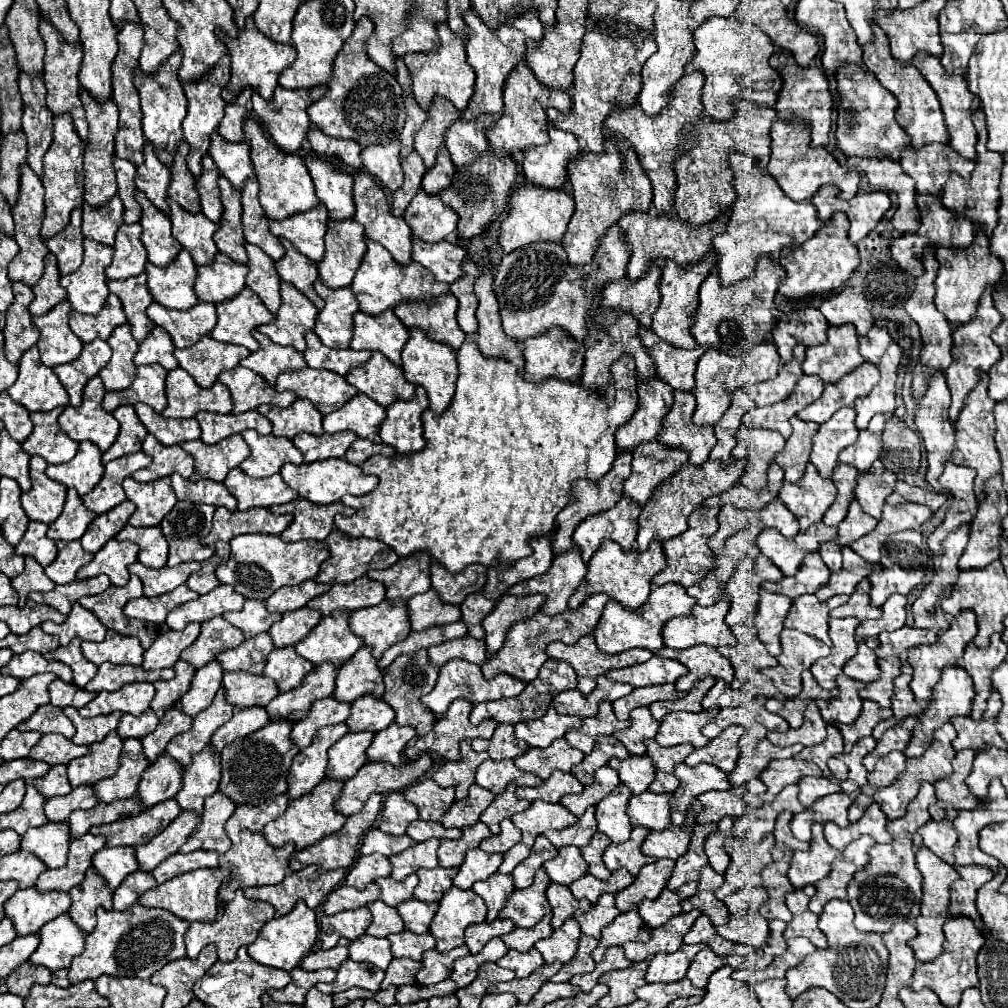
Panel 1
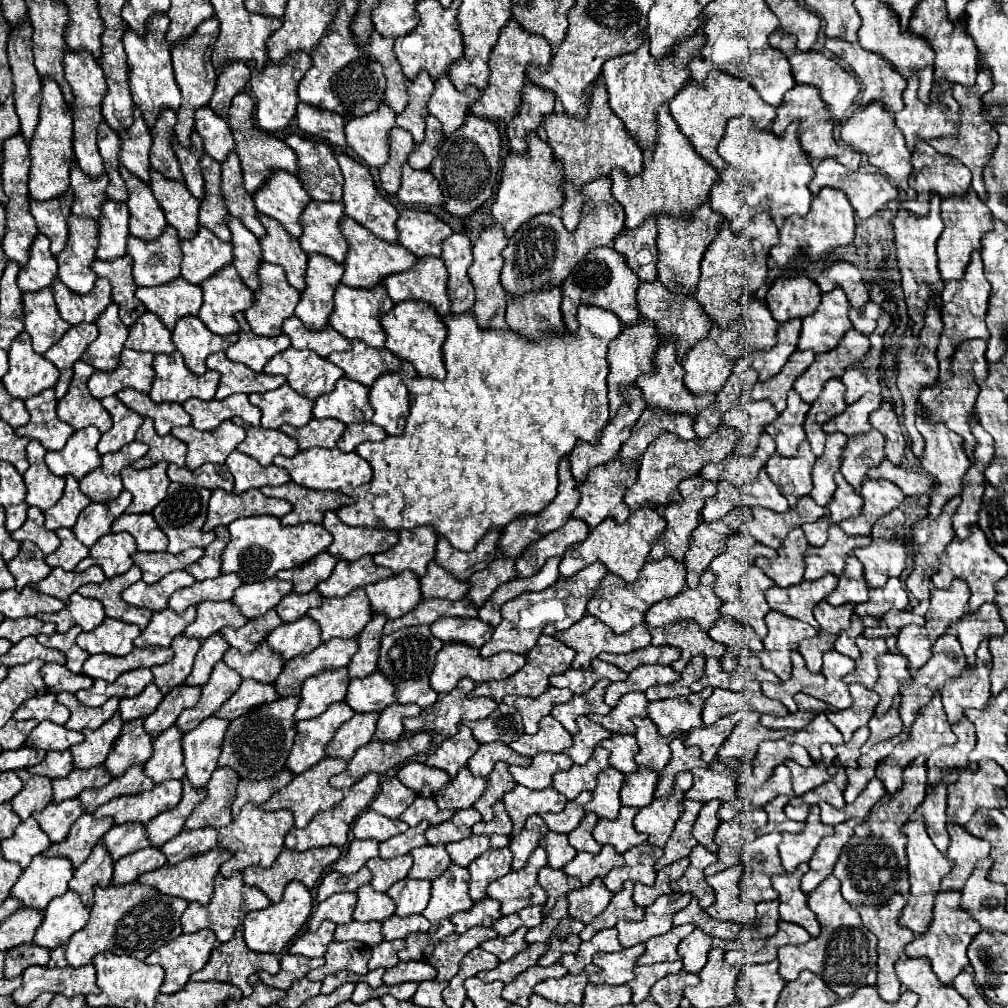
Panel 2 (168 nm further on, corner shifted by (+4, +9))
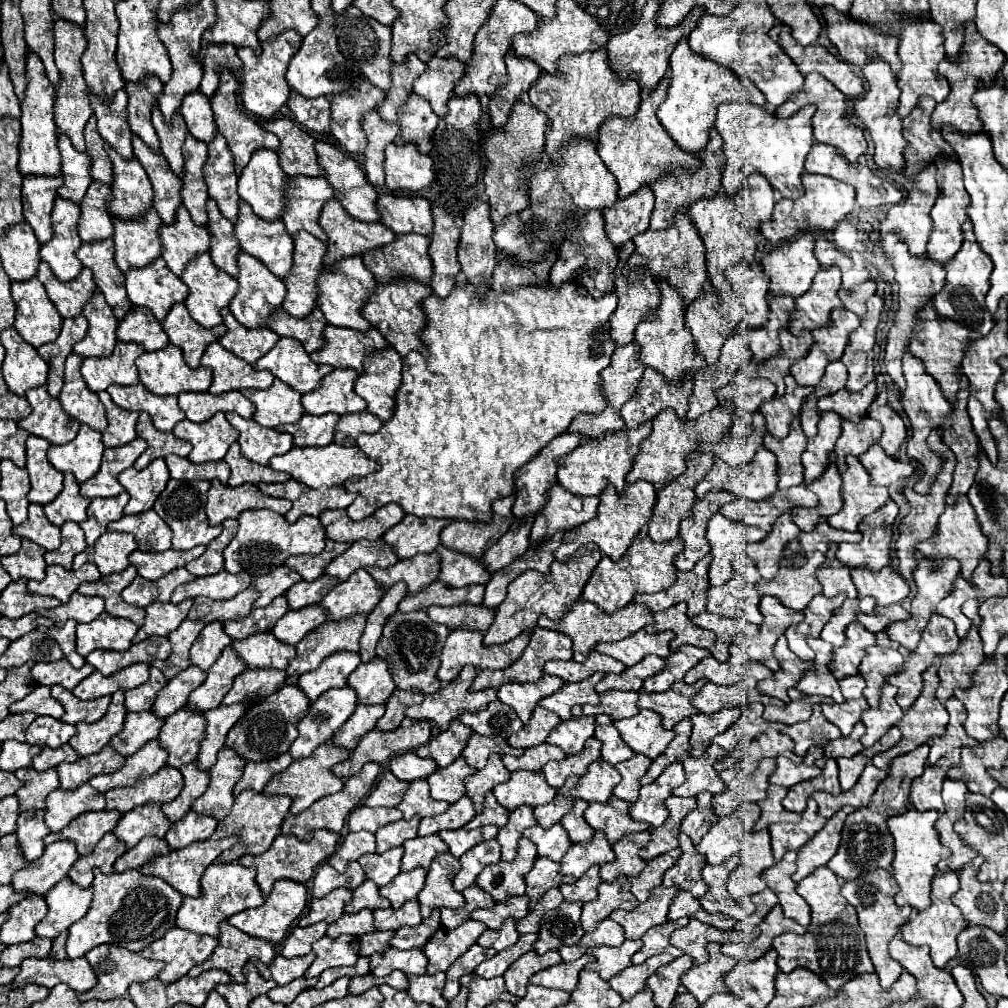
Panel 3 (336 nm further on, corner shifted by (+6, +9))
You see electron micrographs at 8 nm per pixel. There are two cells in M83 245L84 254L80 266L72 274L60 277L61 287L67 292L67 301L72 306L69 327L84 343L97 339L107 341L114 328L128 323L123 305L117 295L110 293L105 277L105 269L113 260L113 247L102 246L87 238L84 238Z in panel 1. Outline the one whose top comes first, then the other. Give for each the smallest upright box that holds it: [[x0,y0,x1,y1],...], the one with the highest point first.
[[60,238,113,316],[69,293,127,343]]

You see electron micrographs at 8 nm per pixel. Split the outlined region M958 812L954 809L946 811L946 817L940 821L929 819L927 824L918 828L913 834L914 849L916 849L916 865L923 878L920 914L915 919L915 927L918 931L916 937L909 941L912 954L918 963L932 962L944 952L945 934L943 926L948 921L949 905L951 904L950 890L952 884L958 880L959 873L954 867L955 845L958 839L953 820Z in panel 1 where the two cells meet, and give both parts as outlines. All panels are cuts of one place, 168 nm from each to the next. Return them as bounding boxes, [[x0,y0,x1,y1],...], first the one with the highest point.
[[913,809,958,866],[909,848,959,963]]

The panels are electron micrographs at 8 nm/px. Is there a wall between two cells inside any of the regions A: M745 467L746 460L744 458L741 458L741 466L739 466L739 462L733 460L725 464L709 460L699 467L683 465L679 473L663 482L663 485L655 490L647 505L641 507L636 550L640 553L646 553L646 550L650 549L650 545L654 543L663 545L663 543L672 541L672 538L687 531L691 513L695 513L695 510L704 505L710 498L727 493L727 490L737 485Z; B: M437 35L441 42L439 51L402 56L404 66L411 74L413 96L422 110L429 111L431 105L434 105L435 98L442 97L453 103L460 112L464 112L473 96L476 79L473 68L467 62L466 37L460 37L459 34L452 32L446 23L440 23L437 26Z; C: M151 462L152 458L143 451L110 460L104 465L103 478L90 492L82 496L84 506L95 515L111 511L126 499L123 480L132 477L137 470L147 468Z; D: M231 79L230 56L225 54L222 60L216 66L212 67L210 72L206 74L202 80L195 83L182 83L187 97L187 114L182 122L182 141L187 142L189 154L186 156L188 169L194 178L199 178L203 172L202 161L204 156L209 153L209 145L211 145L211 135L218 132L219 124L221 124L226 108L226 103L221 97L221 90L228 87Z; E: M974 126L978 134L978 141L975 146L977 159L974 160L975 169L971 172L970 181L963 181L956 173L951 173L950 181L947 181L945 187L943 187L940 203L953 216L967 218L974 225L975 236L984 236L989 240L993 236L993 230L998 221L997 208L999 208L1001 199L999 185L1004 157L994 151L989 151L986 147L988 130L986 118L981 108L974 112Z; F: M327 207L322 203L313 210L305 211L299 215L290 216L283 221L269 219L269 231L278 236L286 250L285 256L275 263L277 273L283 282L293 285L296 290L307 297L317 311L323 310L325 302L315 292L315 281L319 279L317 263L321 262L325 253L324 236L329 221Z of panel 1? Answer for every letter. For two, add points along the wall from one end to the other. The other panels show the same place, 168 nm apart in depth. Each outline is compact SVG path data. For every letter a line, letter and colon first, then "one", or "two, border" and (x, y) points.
A: one
B: one
C: one
D: one
E: one
F: two, border (281, 239), (285, 238), (300, 253), (317, 262)

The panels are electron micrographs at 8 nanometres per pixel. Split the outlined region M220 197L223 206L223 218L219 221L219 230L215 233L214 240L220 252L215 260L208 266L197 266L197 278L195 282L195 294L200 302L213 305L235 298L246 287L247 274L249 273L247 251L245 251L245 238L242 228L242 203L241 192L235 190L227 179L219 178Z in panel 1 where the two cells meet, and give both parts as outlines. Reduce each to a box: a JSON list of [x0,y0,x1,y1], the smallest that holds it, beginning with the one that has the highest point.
[[214,178,248,264],[195,252,248,305]]

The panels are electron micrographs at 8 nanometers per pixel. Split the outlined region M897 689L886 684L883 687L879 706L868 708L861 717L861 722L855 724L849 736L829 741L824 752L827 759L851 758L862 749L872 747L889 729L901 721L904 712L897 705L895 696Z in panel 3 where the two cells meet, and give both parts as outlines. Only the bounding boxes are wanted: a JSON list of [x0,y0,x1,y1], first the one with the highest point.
[[861,684,904,748],[824,722,866,759]]

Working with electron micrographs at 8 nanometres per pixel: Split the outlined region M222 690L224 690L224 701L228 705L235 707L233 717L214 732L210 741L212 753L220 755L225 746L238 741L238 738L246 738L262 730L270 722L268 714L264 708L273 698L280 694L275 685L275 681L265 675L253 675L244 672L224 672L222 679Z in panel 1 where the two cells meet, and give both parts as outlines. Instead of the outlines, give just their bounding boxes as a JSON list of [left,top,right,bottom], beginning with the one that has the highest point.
[[222,672,280,709],[210,706,270,755]]

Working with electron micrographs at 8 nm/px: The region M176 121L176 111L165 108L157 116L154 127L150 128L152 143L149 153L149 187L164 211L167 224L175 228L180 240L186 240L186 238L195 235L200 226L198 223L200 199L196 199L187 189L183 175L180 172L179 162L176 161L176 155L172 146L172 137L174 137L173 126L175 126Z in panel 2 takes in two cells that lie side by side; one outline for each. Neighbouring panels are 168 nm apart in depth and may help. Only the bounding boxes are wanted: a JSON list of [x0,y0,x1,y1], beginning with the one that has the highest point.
[[149,108,183,180],[149,167,200,240]]

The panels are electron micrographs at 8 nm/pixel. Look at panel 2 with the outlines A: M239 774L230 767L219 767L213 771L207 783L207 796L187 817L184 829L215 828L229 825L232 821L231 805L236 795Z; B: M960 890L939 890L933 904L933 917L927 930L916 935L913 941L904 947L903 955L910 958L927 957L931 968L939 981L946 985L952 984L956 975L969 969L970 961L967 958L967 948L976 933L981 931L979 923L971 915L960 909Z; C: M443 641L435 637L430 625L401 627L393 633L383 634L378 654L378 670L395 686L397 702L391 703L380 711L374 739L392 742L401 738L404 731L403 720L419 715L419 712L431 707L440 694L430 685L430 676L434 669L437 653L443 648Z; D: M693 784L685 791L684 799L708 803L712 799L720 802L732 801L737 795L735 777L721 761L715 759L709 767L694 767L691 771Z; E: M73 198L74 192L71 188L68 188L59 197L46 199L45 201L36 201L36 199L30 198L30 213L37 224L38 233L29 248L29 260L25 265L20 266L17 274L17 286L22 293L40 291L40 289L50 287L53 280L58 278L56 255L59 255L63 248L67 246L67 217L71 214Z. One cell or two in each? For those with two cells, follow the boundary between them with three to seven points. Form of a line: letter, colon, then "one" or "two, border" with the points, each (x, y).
A: one
B: one
C: two, border (397, 702), (414, 702), (421, 710)
D: one
E: two, border (38, 232), (47, 237), (49, 250), (55, 256)

